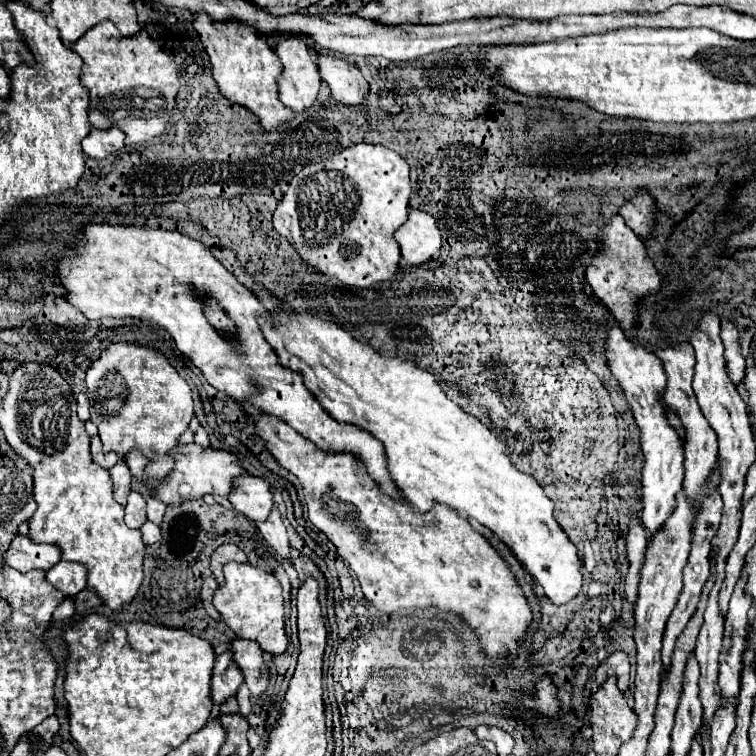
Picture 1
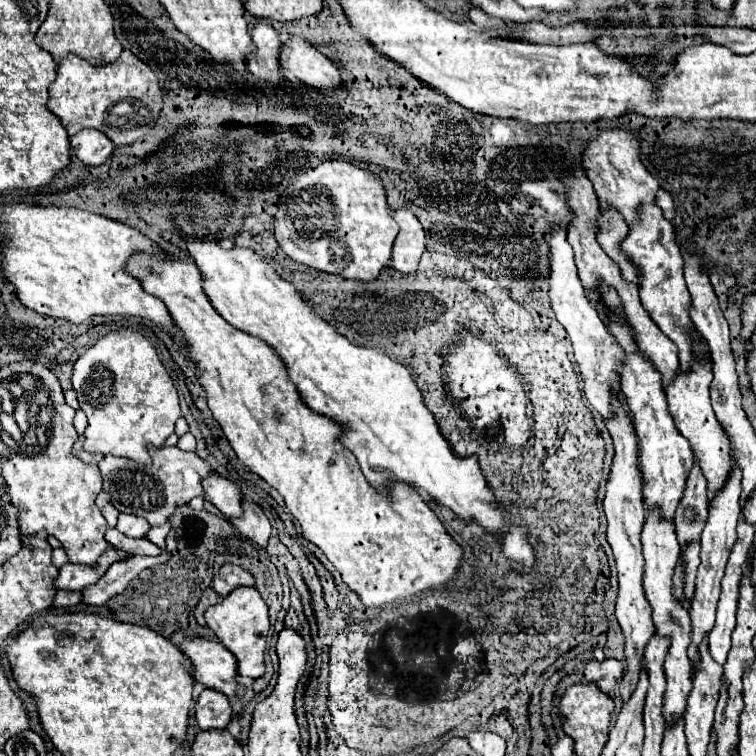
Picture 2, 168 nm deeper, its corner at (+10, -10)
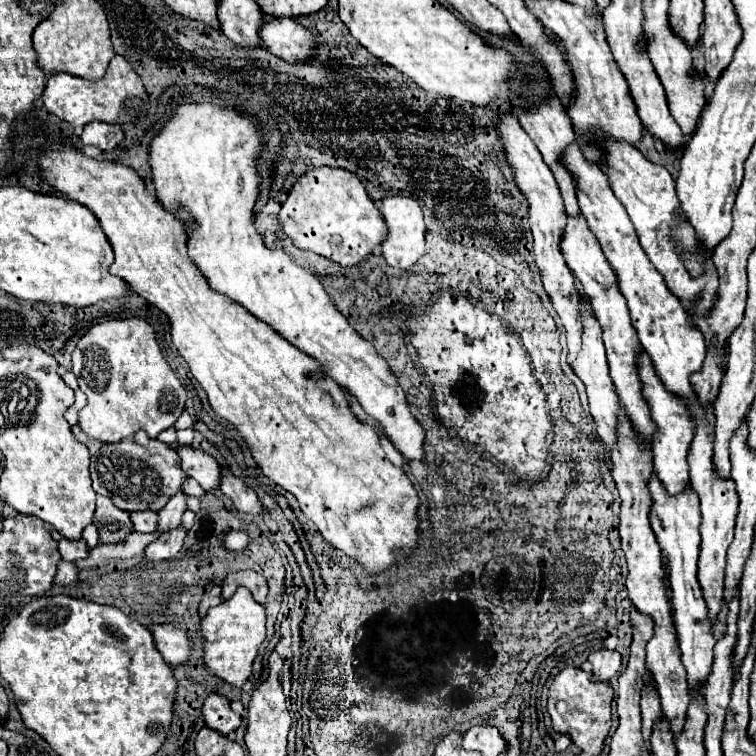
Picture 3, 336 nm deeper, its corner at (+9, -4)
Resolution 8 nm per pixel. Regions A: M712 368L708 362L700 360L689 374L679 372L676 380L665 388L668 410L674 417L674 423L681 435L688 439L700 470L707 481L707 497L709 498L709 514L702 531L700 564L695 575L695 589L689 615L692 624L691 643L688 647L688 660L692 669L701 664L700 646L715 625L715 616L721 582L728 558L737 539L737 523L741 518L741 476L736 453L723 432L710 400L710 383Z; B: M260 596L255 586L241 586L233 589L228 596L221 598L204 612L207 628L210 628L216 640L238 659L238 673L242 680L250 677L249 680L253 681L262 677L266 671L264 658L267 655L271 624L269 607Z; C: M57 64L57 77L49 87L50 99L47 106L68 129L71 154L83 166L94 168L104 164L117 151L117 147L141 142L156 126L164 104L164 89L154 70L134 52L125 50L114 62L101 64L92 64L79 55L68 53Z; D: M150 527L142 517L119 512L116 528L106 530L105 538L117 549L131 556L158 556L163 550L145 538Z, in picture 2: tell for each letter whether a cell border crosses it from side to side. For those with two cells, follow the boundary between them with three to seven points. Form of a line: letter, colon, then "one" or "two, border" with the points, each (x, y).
A: two, border (732, 447), (729, 450), (729, 471), (719, 489), (711, 497), (711, 500)
B: one
C: two, border (71, 136), (86, 127), (94, 128), (99, 130), (116, 148)
D: two, border (115, 529), (130, 537), (144, 537)

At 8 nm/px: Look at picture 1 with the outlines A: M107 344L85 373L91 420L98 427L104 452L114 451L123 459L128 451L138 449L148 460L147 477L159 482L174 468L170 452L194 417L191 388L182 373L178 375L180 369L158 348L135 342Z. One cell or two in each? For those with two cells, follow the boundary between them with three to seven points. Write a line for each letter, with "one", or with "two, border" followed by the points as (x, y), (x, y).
A: one

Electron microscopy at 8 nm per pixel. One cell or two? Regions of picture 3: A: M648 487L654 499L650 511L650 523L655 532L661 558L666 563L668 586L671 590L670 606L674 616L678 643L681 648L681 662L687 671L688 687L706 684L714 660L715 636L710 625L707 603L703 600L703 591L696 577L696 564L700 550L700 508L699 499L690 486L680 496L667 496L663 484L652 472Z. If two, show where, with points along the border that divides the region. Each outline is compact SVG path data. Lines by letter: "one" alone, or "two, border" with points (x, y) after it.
A: one

